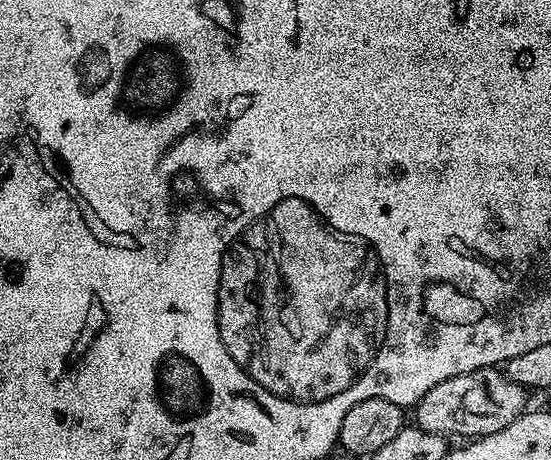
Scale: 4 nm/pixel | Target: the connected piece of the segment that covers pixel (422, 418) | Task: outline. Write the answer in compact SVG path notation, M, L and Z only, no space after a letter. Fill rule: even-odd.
M501 367L481 368L448 378L448 382L440 382L440 386L432 386L432 390L428 390L428 394L424 394L422 401L413 409L412 420L417 427L447 438L487 436L496 434L496 430L504 430L504 426L512 426L512 422L527 411L526 396L527 389L512 382Z

